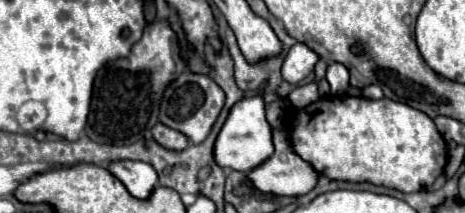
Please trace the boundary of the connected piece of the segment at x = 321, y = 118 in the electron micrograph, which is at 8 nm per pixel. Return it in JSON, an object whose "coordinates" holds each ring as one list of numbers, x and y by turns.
{"coordinates":[[349,95,319,99,317,103,299,111,297,121,293,123,291,139,295,139,295,151,299,151,299,157,307,159,321,175,329,179,357,183,369,181,373,185,385,185,403,193,415,193,433,185,447,163,447,145,439,135,433,119,423,111,391,99,373,101]]}

